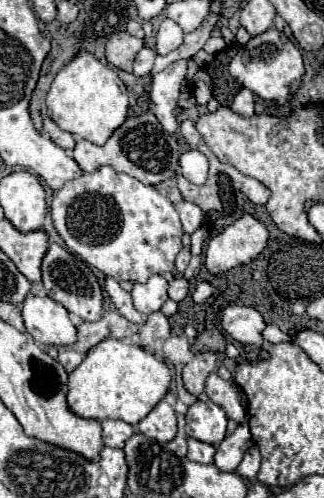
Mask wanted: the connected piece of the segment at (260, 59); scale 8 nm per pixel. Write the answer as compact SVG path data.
M271 28L255 38L251 38L243 50L235 54L235 58L229 64L231 76L235 76L245 88L261 96L263 100L271 100L277 104L285 104L289 96L299 88L301 78L305 74L303 68L303 56L301 50L295 46L293 40L289 40L283 32L277 28Z

